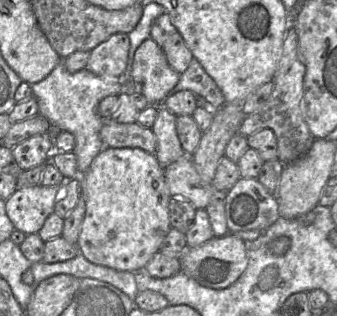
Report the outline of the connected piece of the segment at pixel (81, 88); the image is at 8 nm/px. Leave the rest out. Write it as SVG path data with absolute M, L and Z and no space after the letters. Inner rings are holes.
M64 59L42 81L30 84L33 97L38 102L38 115L49 120L52 126L74 135L76 146L73 150L77 157L78 171L86 173L96 156L105 148L100 137L104 120L99 115L99 103L108 96L118 96L126 92L126 83L119 83L119 78L101 78L88 69L70 73Z

